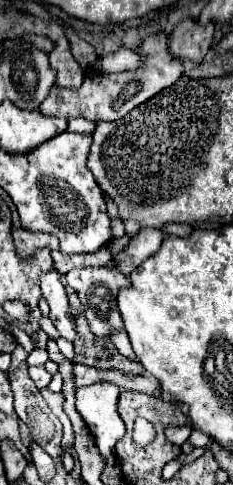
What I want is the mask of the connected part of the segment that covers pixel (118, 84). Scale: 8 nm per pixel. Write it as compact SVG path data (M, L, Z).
M164 33L148 35L142 39L142 43L136 47L136 53L144 59L140 67L134 71L122 71L122 73L88 73L84 77L84 83L78 89L62 89L58 85L52 85L48 97L42 101L40 109L44 115L54 117L84 117L90 121L116 121L120 115L124 117L130 113L136 105L148 101L168 85L172 85L182 75L182 63L168 51L168 37Z

